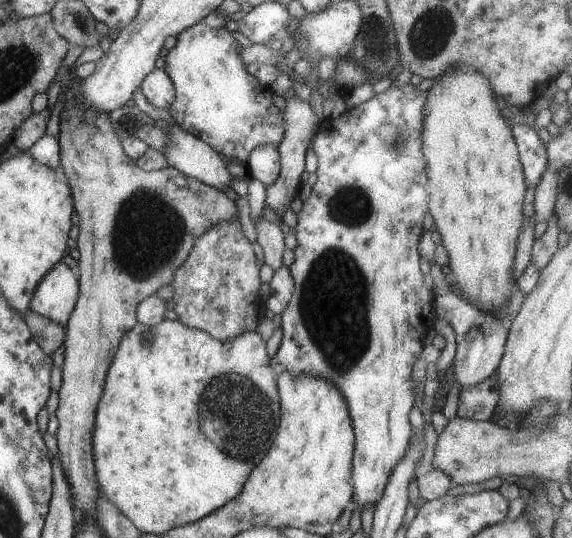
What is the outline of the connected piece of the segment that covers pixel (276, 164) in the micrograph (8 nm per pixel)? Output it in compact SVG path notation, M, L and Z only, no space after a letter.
M263 144L253 148L245 166L251 178L257 178L265 187L271 186L281 170L279 146Z

